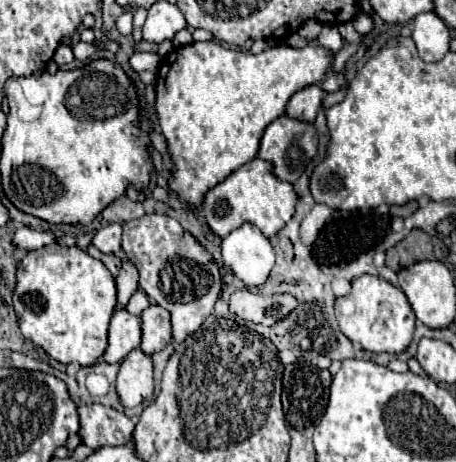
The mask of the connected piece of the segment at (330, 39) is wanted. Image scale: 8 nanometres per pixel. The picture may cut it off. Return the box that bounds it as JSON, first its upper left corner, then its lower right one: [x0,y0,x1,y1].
[317,25,343,55]

